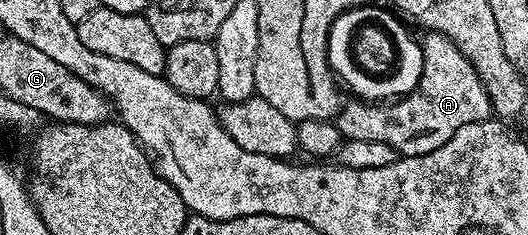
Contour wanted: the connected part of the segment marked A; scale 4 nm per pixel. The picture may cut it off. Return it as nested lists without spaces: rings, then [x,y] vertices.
[[[432,31],[423,36],[420,39],[422,72],[414,90],[385,105],[378,101],[343,102],[336,116],[343,140],[384,141],[384,145],[392,145],[399,156],[423,155],[440,149],[463,125],[491,118],[490,98],[472,61],[456,49],[447,35]]]

